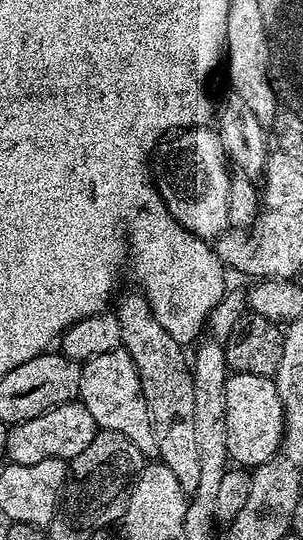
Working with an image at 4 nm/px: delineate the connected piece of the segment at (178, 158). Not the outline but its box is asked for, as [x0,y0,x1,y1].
[153,125,232,241]

